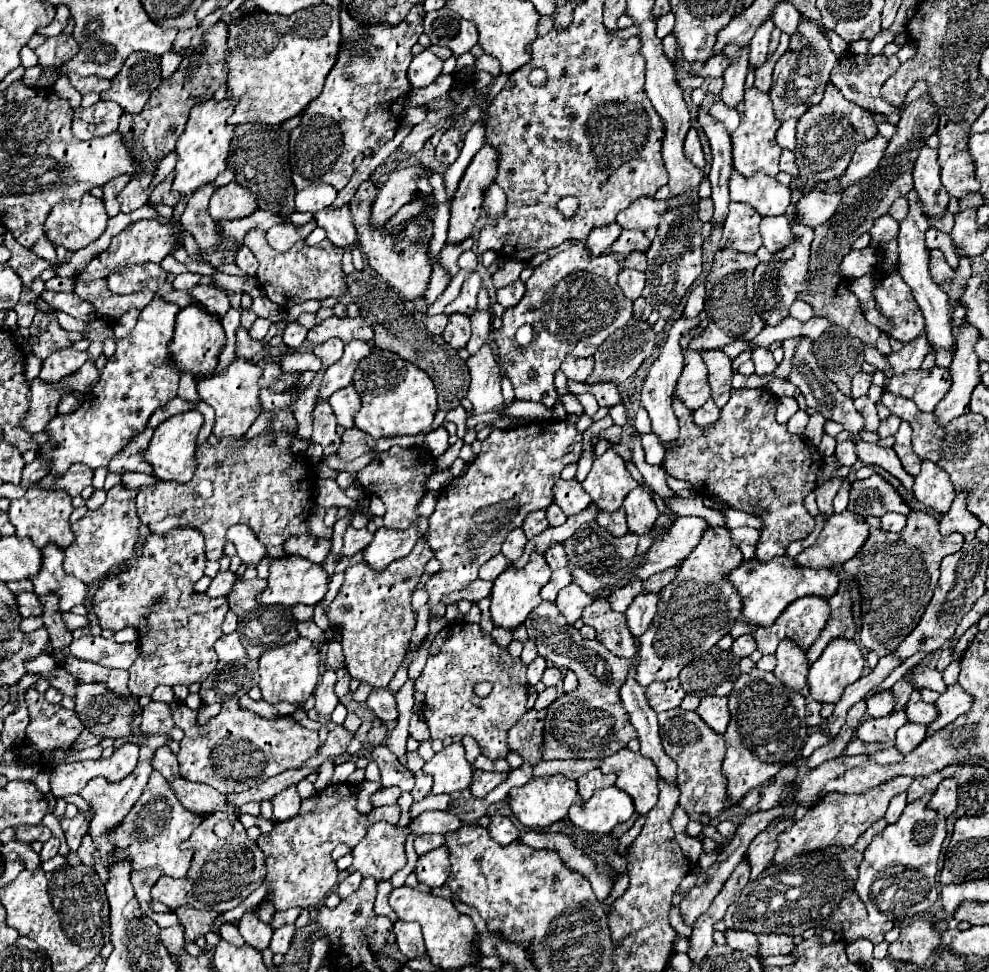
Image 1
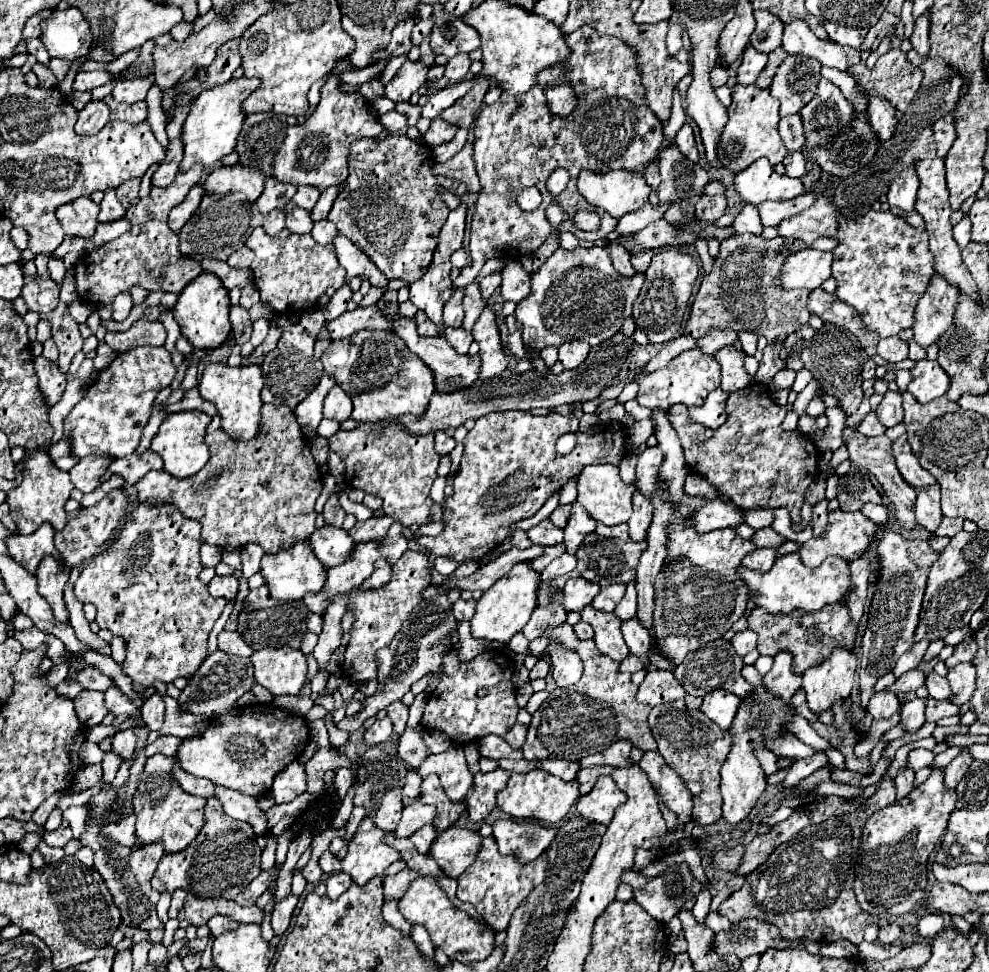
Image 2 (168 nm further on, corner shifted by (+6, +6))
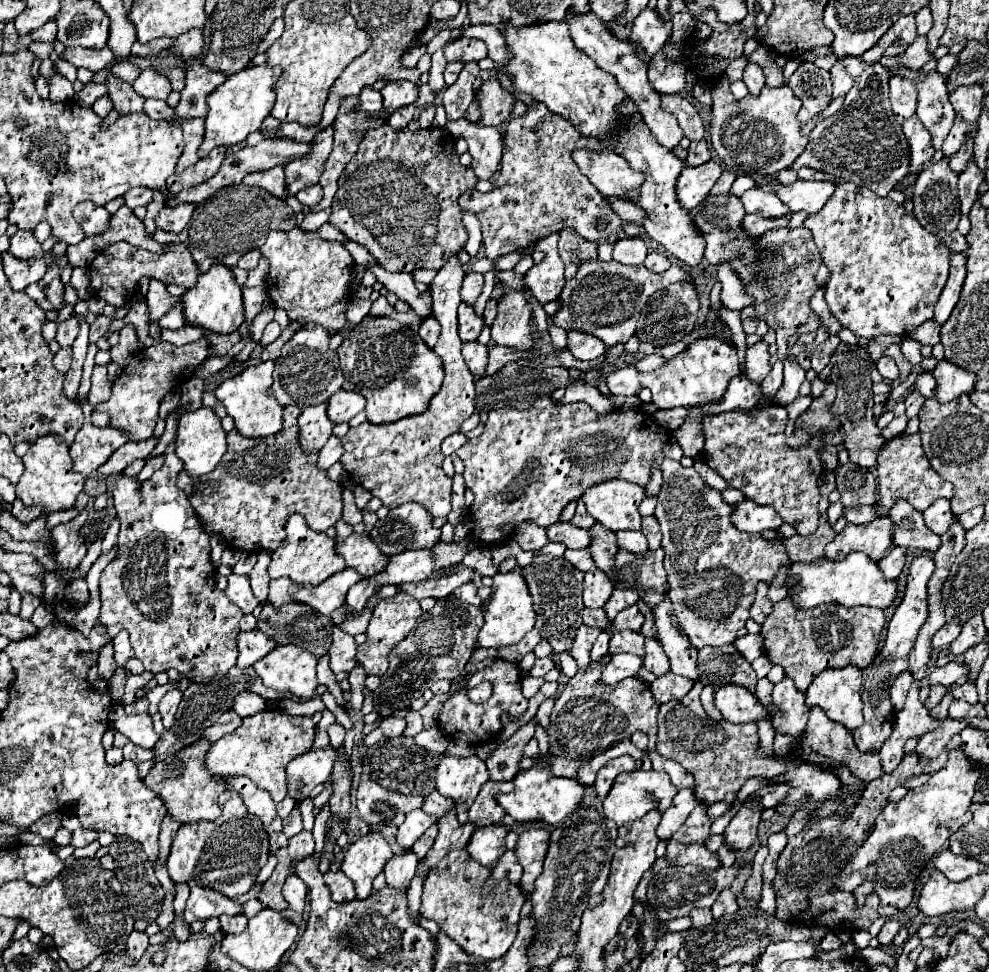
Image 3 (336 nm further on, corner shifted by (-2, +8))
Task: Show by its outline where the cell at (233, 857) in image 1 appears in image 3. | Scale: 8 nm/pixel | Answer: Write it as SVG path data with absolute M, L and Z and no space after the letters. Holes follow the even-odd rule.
M225 790L219 796L219 806L221 816L213 822L201 820L195 824L181 824L171 842L167 868L175 884L199 880L199 884L237 900L255 886L257 872L265 866L269 856L269 838L263 822L247 812L239 792Z

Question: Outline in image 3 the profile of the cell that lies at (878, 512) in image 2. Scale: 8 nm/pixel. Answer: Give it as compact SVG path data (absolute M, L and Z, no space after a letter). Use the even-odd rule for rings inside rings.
M855 506L843 508L843 516L847 524L867 524L875 520L875 506Z

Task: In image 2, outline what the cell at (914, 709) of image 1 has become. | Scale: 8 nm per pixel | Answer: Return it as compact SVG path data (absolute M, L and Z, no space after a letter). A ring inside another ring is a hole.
M927 698L927 706L925 706L925 718L927 722L937 722L945 716L955 716L959 714L959 708L947 700L933 700Z

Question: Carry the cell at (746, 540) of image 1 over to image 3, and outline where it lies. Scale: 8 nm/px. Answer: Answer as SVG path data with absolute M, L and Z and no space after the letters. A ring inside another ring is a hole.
M821 514L819 518L819 528L811 536L793 536L783 540L787 546L787 554L791 562L819 562L825 558L825 546L835 538L833 528L827 522L827 514Z

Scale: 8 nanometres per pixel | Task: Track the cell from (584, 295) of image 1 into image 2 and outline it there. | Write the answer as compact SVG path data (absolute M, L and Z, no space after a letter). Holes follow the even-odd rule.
M591 246L591 248L575 248L575 250L563 250L557 248L545 264L531 272L531 294L521 300L515 308L517 322L523 324L523 344L531 350L543 350L547 346L559 348L563 342L589 342L591 346L597 346L599 342L605 342L611 338L611 334L619 332L625 318L631 316L631 308L635 298L639 296L639 290L643 286L643 274L637 274L635 278L623 278L611 264L611 256L607 246Z

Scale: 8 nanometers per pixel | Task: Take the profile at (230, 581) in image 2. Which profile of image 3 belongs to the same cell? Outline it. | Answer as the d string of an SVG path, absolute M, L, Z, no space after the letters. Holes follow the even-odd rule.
M229 576L229 586L227 586L227 598L237 604L245 614L251 614L253 608L259 604L259 600L253 596L251 586L249 586L249 576Z

